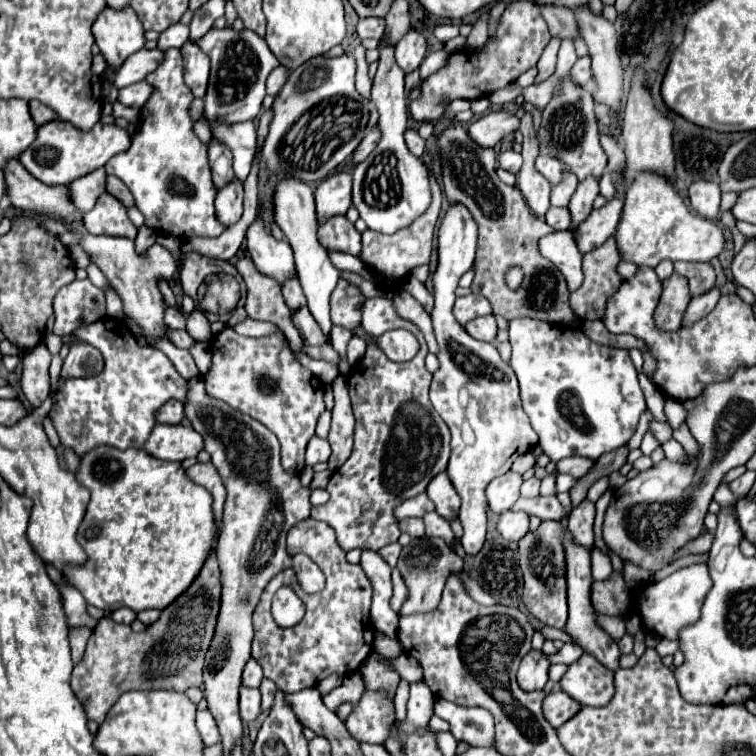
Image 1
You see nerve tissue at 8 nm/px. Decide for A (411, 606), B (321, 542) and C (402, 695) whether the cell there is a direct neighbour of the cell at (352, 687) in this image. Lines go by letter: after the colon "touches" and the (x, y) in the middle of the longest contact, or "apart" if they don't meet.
A: apart
B: touches (351, 672)
C: apart

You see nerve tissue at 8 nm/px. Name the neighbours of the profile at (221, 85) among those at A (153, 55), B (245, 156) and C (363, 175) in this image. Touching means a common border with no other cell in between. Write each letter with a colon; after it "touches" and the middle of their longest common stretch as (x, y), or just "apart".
A: apart
B: touches (233, 123)
C: apart

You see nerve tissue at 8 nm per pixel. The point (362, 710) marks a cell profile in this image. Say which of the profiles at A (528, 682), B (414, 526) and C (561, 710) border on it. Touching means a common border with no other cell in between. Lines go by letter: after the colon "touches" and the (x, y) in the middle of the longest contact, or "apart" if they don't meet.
A: apart
B: apart
C: apart

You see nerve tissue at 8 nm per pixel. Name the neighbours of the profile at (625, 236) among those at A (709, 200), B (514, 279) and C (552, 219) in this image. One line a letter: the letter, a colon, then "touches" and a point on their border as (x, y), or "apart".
A: touches (700, 214)
B: apart
C: apart

